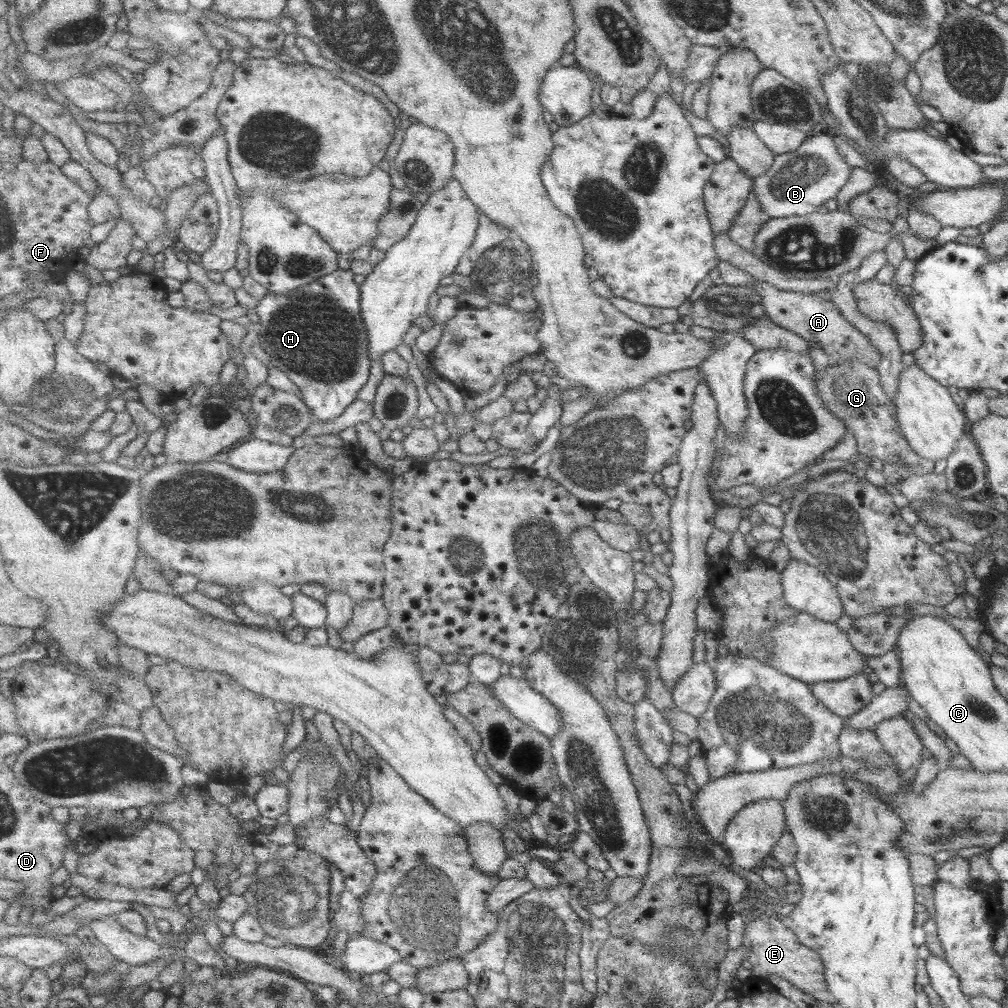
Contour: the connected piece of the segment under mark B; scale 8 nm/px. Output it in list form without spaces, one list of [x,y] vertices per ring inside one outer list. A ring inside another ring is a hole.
[[[823,132],[806,137],[801,143],[801,146],[798,146],[795,150],[780,155],[774,155],[769,168],[763,174],[756,176],[752,180],[751,192],[758,200],[760,210],[770,219],[787,216],[803,216],[807,213],[817,211],[825,200],[836,197],[839,188],[847,182],[851,166],[847,165],[841,158],[841,155],[837,153],[835,141],[832,136],[832,134]]]

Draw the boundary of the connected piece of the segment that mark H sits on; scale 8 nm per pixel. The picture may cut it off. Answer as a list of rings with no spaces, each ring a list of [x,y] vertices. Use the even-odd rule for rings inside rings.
[[[351,268],[348,270],[339,269],[339,271],[322,276],[322,278],[317,279],[315,282],[306,284],[288,294],[277,294],[268,291],[255,307],[258,318],[260,319],[257,325],[257,340],[260,346],[264,348],[267,354],[272,358],[271,362],[273,362],[279,370],[283,370],[283,372],[285,372],[285,374],[287,374],[287,376],[289,376],[289,378],[291,378],[291,380],[301,389],[302,399],[307,403],[310,410],[312,410],[312,414],[317,416],[322,422],[339,418],[346,411],[346,408],[357,400],[357,394],[359,394],[359,392],[363,390],[363,386],[369,382],[369,370],[371,370],[370,340],[368,339],[368,330],[362,315],[362,290],[360,286],[357,286],[355,280],[353,280],[353,274]]]

